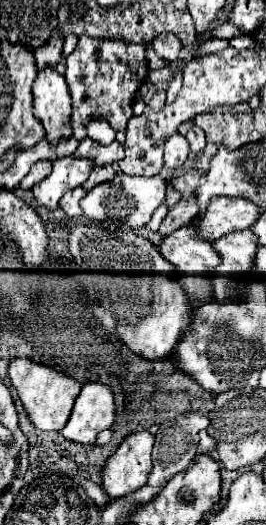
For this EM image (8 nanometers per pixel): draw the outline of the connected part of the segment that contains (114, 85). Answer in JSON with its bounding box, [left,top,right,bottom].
[65,35,147,141]

